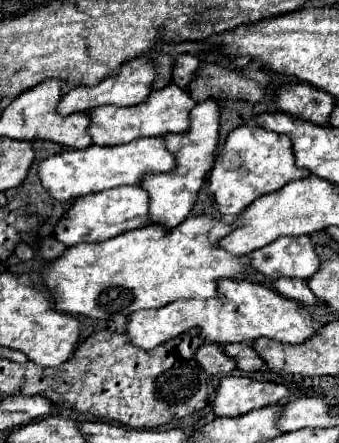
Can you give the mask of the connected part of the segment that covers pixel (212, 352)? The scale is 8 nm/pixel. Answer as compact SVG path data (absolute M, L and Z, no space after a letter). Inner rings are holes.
M206 343L196 351L198 365L208 375L228 375L236 369L236 363L224 355L224 349L216 343Z

